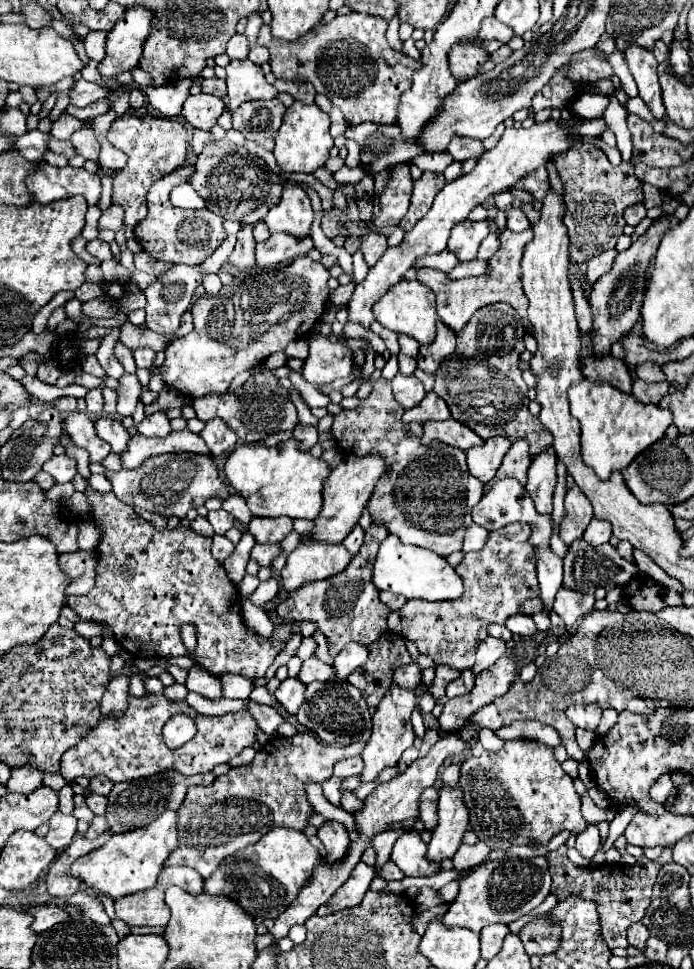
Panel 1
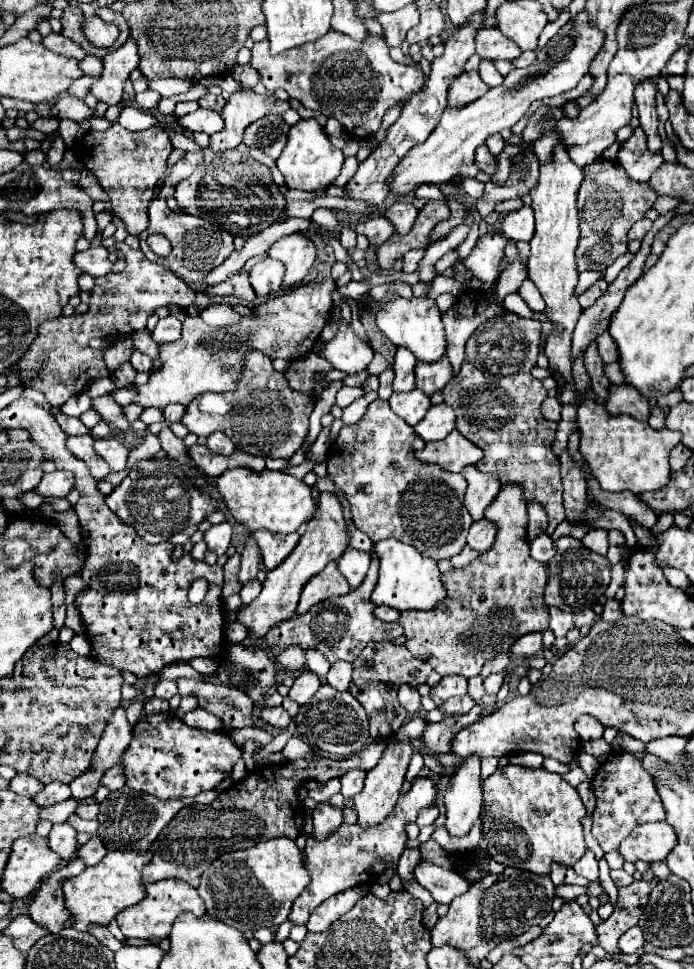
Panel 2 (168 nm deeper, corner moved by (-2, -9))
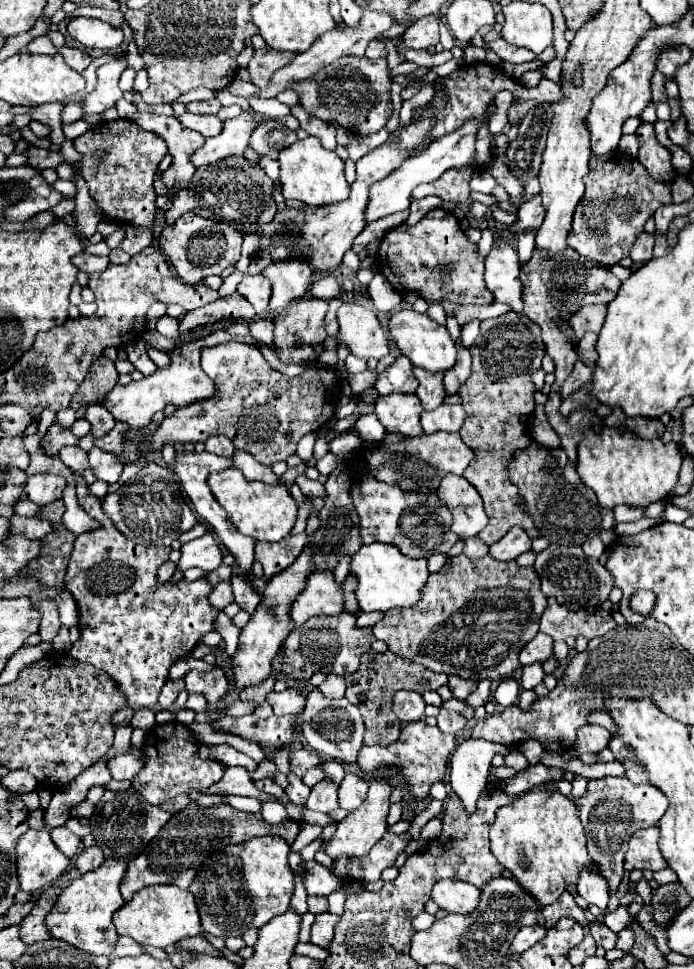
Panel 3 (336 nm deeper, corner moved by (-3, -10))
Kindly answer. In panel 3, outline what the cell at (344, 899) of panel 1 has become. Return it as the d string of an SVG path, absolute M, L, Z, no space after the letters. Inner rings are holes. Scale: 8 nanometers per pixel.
M323 912L315 918L313 922L313 928L311 928L311 942L321 946L321 948L327 948L331 938L333 938L333 928L335 924L339 922L341 916L333 914L333 912Z

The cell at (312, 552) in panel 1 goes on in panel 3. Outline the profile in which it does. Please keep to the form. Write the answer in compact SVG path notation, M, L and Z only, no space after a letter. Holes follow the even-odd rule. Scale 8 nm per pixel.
M331 570L313 572L305 584L305 590L291 606L291 620L299 626L315 614L339 614L343 604L343 584L335 580L335 574Z

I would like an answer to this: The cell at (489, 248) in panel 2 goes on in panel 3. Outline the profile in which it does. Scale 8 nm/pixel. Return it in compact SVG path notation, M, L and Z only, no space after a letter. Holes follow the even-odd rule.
M497 240L485 258L485 284L497 302L507 302L515 312L523 312L517 252L505 240Z

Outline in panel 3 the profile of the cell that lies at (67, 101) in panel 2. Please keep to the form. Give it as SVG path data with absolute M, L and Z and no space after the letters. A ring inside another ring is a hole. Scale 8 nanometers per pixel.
M51 102L51 104L45 104L45 106L37 106L33 110L31 118L43 122L49 128L55 128L57 124L61 124L61 114L63 114L63 104Z

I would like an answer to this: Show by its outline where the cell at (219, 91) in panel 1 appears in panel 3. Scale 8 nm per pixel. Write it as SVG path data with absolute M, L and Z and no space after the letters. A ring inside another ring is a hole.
M217 98L207 100L207 102L189 102L187 104L187 112L193 114L217 114L221 108L221 102Z

